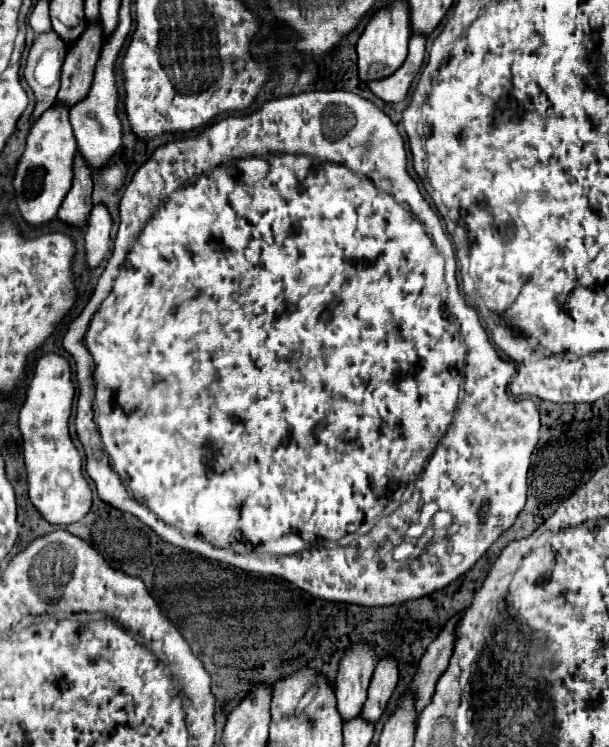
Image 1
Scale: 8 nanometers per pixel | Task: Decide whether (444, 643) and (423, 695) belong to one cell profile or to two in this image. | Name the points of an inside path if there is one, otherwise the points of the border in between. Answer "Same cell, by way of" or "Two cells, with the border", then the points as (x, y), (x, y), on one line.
Same cell, by way of (433, 651)

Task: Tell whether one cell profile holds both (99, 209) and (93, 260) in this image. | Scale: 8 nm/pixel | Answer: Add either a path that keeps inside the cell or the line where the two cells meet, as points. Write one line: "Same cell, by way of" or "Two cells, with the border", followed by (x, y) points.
Same cell, by way of (104, 235)

